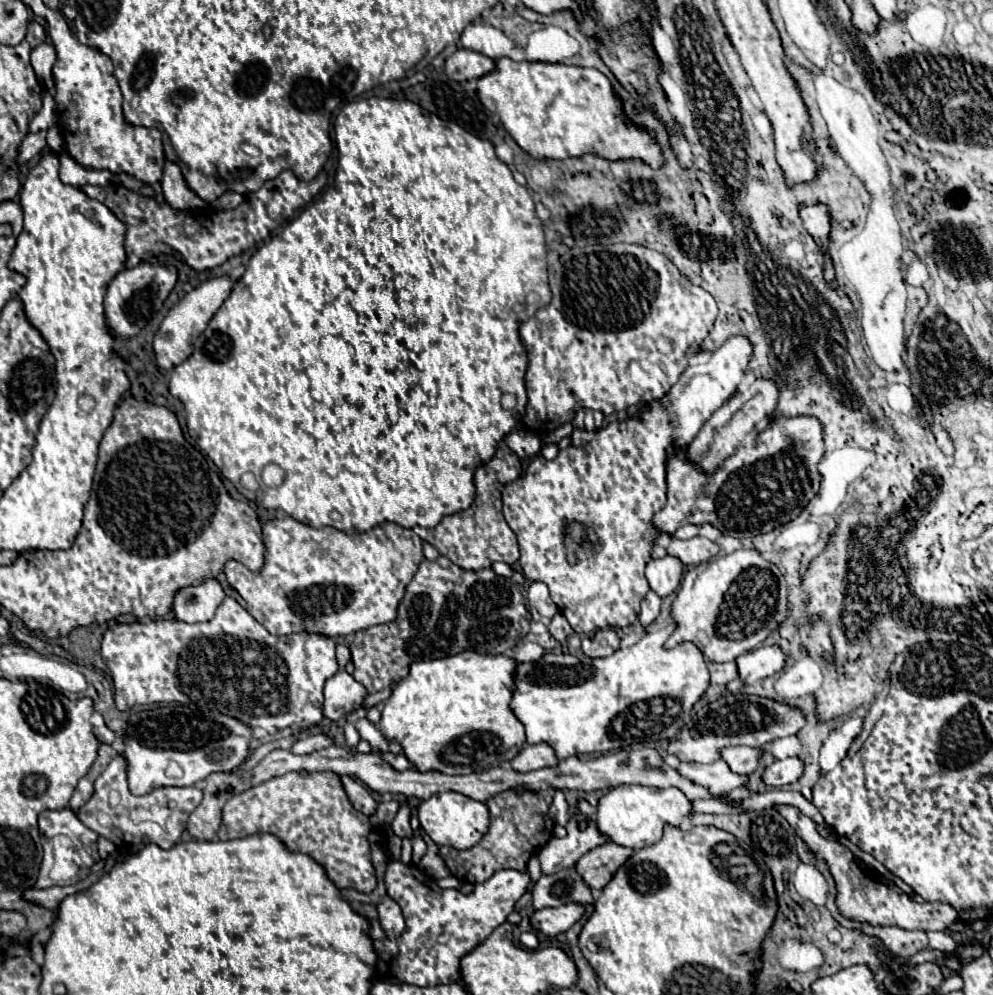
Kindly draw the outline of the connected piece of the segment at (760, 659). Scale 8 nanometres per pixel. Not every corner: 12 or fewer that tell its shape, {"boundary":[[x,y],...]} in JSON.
{"boundary":[[765,646],[737,660],[743,684],[773,676],[785,666],[779,646]]}

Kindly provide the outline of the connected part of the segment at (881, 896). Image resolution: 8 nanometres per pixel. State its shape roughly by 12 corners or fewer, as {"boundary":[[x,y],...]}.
{"boundary":[[793,806],[781,816],[825,860],[853,922],[947,930],[957,912],[913,902],[893,880],[823,838]]}

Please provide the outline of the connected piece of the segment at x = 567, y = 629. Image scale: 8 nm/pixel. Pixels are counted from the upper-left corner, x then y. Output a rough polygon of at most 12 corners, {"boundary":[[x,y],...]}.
{"boundary":[[555,614],[549,628],[559,642],[571,634],[563,614]]}

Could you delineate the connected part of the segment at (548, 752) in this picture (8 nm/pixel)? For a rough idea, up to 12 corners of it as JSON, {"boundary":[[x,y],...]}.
{"boundary":[[547,744],[525,746],[511,760],[517,772],[559,764]]}

